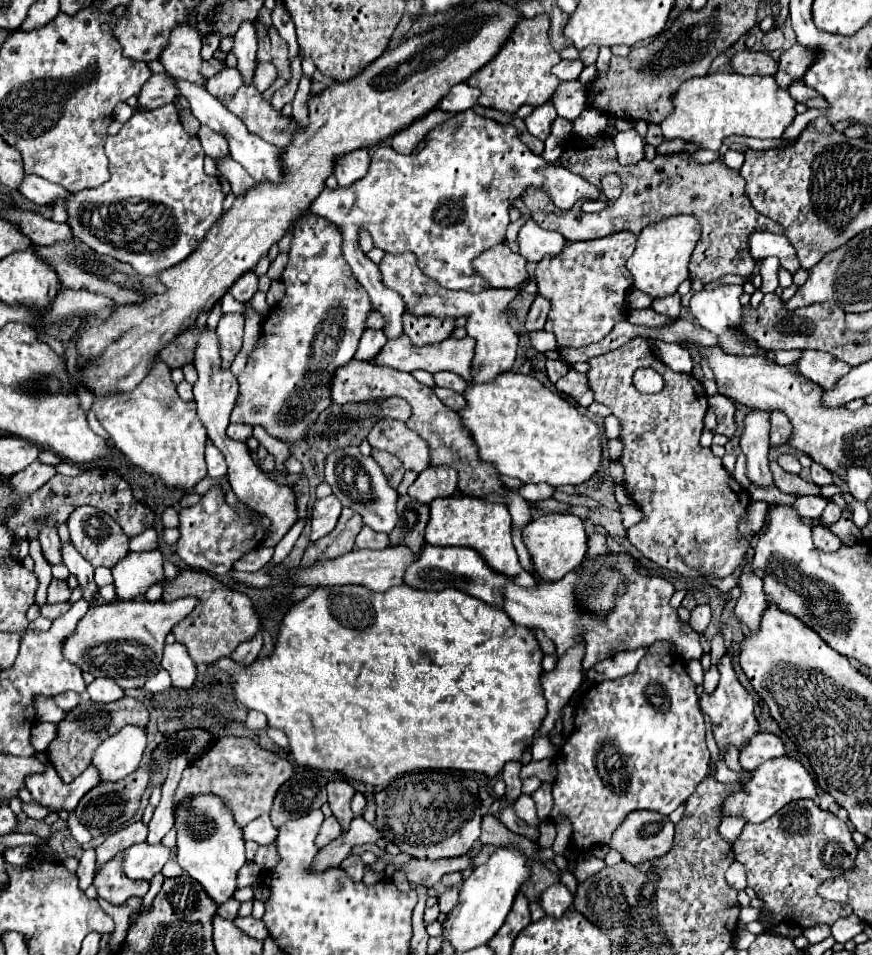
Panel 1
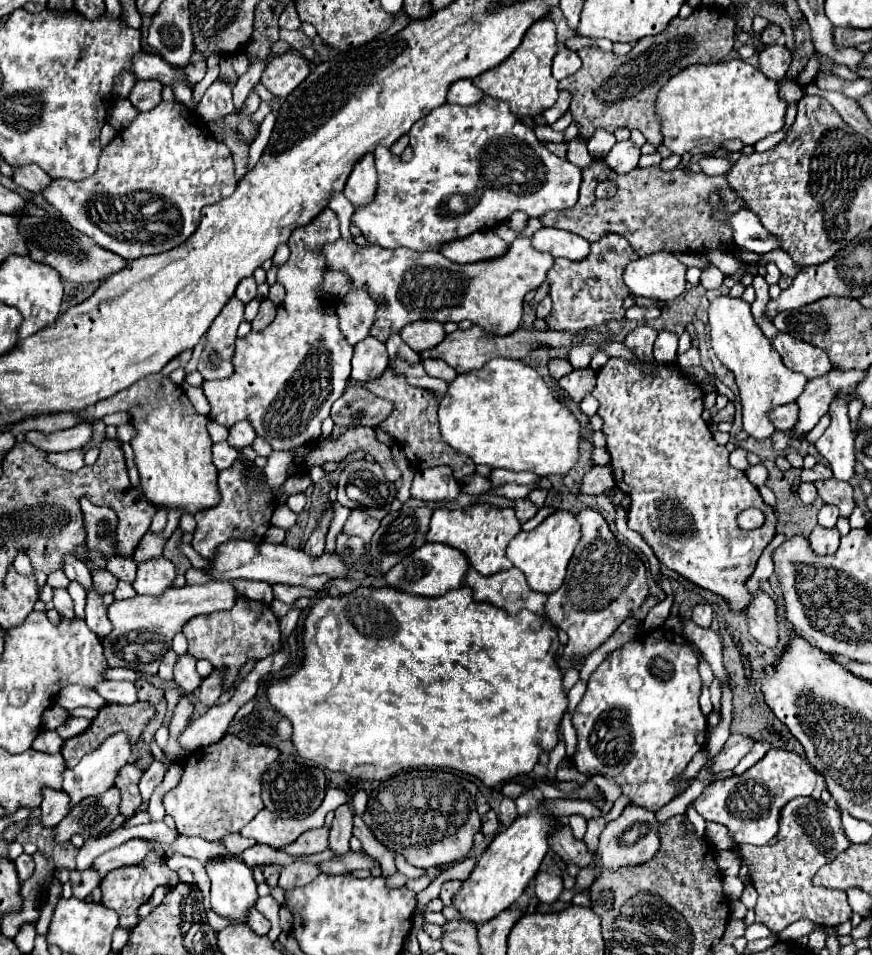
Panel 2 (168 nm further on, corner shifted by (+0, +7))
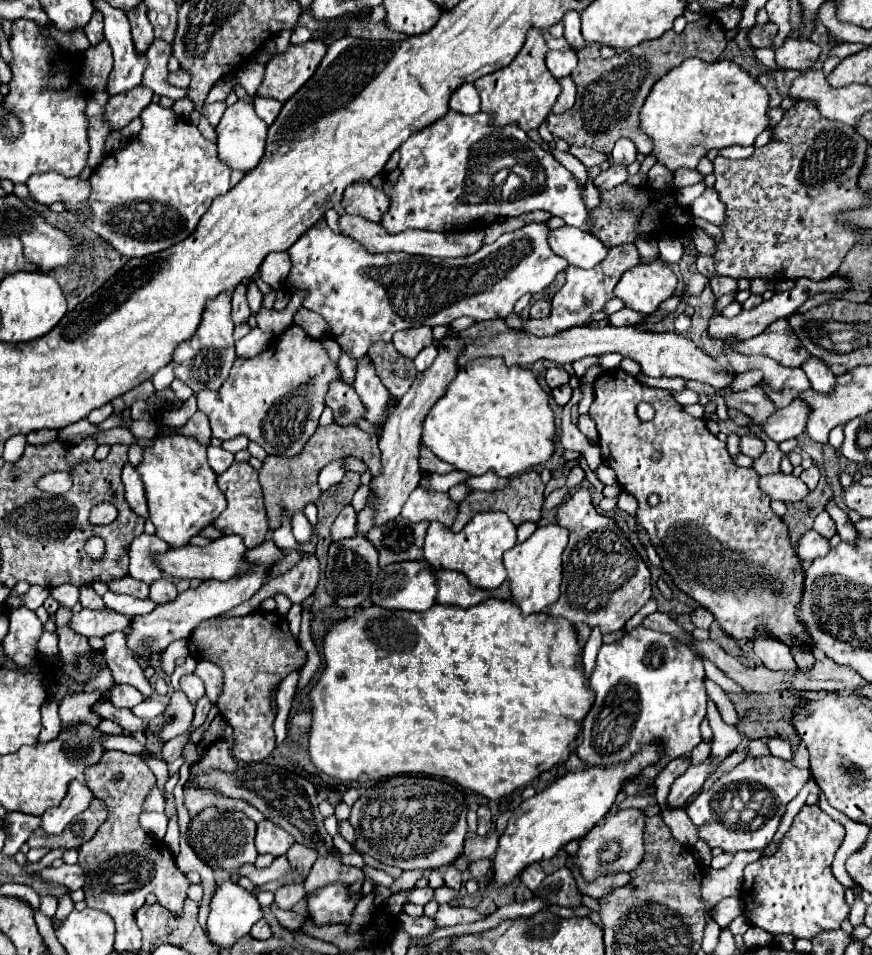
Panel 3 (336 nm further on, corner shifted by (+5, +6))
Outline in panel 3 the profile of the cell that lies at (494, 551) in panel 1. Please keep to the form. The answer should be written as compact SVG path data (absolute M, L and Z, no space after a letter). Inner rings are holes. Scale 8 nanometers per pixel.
M504 512L476 514L460 532L452 532L442 524L430 524L424 544L424 558L436 570L458 570L474 588L496 590L506 580L502 554L516 546L516 526Z

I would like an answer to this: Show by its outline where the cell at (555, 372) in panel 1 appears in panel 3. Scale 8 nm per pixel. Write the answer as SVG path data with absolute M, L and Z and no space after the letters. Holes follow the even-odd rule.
M560 366L546 370L546 384L548 384L550 388L568 384L568 380L570 380L570 374L568 374L564 368L560 368Z

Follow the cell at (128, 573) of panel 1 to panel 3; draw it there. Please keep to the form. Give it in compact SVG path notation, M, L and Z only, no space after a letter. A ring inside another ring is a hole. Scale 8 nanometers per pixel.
M156 580L152 586L150 586L150 598L154 600L154 602L158 602L158 604L166 604L166 602L170 602L170 600L174 600L178 596L178 592L176 592L176 588L174 588L174 584L172 582L168 582L168 580Z

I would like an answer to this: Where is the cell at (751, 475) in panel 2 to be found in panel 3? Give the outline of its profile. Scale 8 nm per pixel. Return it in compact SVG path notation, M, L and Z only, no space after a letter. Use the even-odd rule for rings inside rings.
M766 474L760 478L760 488L772 498L780 502L798 502L808 494L808 486L792 476L792 474Z

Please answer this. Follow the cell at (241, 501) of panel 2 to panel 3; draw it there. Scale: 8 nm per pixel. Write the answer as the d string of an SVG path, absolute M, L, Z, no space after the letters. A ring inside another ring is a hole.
M234 462L222 474L228 474L228 476L220 476L218 486L228 498L228 508L218 516L214 526L218 530L222 530L224 534L242 536L246 548L254 548L254 546L264 542L264 536L268 532L268 520L266 520L266 508L262 502L262 488L258 482L258 472L248 462Z

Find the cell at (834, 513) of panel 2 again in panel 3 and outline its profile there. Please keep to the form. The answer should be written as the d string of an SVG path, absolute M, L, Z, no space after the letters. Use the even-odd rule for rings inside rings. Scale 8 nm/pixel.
M822 512L816 520L814 520L814 530L818 534L822 534L824 538L832 538L836 534L836 526L834 526L834 520L828 516L828 512Z

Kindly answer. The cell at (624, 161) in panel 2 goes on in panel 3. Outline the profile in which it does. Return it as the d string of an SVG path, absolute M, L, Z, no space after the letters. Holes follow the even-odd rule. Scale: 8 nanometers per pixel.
M612 164L608 170L600 172L596 178L594 178L594 186L598 190L610 190L610 188L616 188L618 184L624 184L628 180L628 170L626 166L618 166L618 164Z

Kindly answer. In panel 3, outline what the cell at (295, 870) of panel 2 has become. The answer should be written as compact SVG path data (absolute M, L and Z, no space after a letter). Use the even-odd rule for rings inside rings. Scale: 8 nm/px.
M290 884L290 886L282 886L276 892L276 906L280 910L292 910L294 904L298 904L304 898L304 886L302 884Z

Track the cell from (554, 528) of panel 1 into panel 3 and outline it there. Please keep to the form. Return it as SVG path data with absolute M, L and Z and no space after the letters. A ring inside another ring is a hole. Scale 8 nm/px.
M558 524L538 526L538 530L522 544L516 544L504 554L504 568L508 572L512 600L524 614L544 612L560 596L562 582L562 552L568 544L568 530Z

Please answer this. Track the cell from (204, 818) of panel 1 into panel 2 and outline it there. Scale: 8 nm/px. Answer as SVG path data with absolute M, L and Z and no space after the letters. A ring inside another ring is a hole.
M231 855L229 859L223 859L223 861L215 859L215 863L205 863L205 871L211 879L211 907L213 907L213 911L223 917L233 919L235 925L243 923L247 909L253 907L257 901L257 889L255 889L251 869L241 861L241 857ZM245 897L249 897L249 901L251 901L247 907L245 907Z

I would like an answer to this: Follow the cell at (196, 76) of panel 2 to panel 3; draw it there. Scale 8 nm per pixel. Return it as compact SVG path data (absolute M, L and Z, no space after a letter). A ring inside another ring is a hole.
M180 68L178 72L170 72L170 74L168 74L168 84L170 84L170 86L178 86L178 88L188 88L190 76Z

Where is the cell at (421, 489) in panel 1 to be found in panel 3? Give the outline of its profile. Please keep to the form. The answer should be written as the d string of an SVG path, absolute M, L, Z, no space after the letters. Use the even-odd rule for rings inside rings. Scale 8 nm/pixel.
M418 486L406 500L402 508L402 516L410 522L440 522L444 526L452 526L456 518L456 502L448 498L446 492L428 492Z

